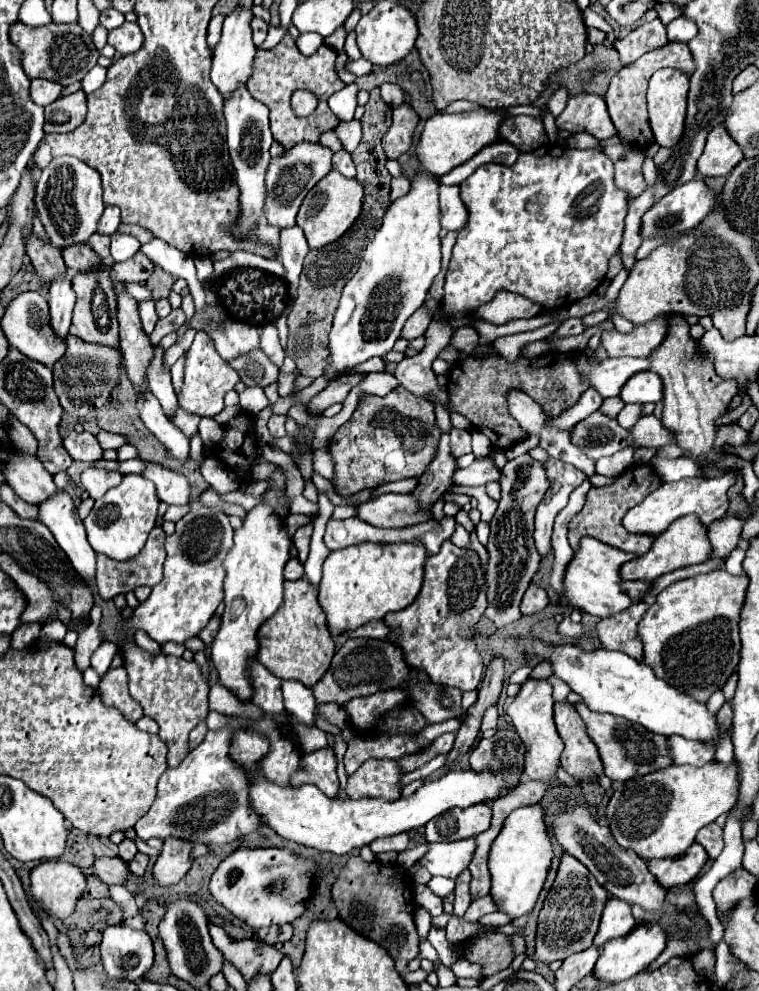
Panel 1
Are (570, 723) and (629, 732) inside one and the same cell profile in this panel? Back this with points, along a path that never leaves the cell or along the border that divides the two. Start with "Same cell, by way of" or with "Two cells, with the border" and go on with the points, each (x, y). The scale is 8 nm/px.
Two cells, with the border (575, 705), (577, 712), (584, 720), (590, 739), (598, 748), (598, 753), (604, 766), (604, 774)

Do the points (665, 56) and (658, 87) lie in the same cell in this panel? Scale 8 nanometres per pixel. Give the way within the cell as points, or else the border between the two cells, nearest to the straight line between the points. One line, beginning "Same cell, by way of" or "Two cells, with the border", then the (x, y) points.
Two cells, with the border (653, 142), (646, 97), (650, 77), (660, 69), (665, 68), (677, 69), (689, 76)

